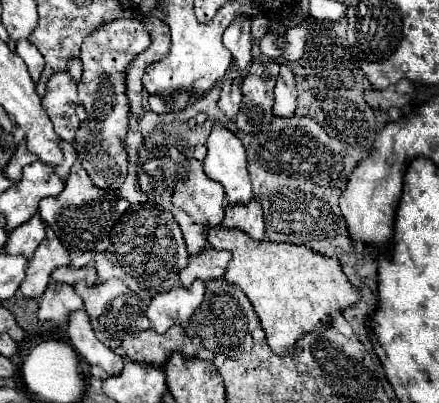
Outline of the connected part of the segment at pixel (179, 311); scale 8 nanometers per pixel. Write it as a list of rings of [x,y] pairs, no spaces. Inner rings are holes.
[[[192,282],[190,288],[172,288],[164,294],[156,294],[148,306],[148,318],[158,334],[164,334],[170,326],[186,322],[204,298],[204,282]]]

